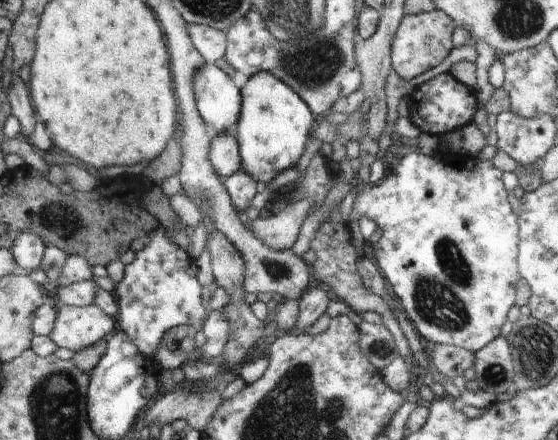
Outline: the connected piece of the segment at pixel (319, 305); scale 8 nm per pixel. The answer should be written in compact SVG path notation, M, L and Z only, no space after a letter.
M313 283L299 300L299 314L294 332L309 332L317 318L325 313L331 300L335 298L328 289Z

